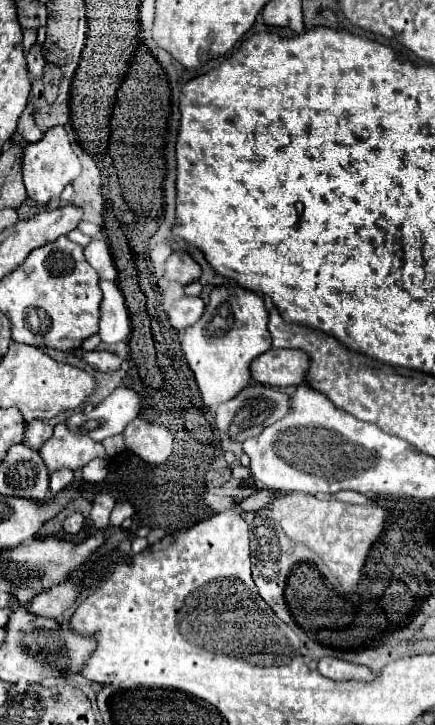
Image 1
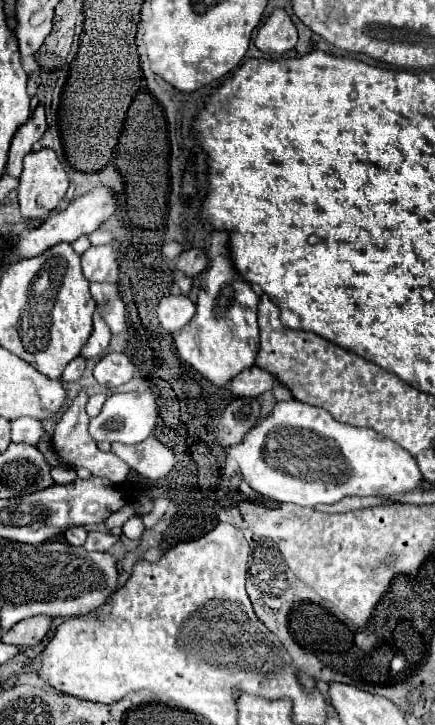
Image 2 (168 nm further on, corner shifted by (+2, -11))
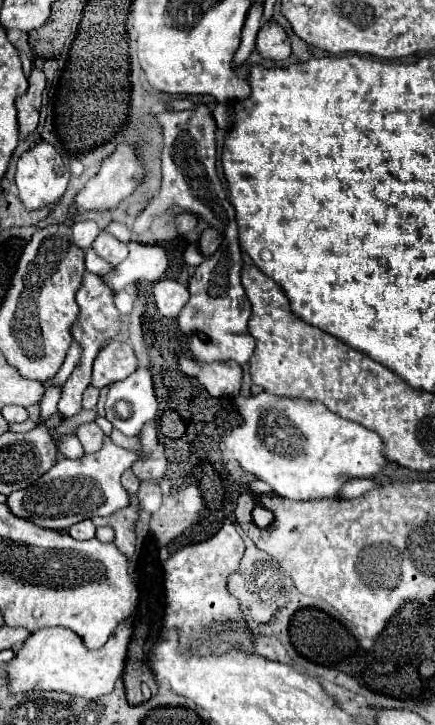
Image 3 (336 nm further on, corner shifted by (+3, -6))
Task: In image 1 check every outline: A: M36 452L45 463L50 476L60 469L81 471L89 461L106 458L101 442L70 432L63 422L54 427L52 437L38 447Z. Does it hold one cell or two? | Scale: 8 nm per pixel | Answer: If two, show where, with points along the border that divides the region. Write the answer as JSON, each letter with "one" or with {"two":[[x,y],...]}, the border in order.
{"A":"one"}

